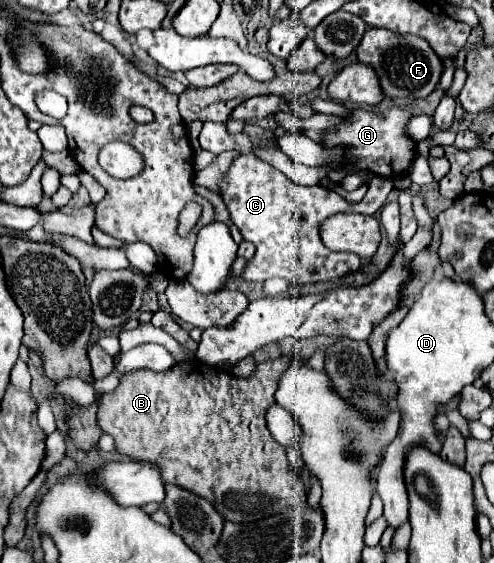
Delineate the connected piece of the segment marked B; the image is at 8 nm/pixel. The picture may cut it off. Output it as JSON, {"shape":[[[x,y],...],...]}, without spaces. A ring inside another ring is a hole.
{"shape":[[[289,358],[261,362],[253,378],[235,378],[225,370],[209,368],[199,360],[179,362],[167,372],[139,370],[125,374],[115,392],[103,394],[99,404],[99,424],[111,434],[119,454],[139,462],[153,462],[161,468],[167,484],[181,486],[205,500],[229,522],[255,522],[265,516],[297,508],[307,500],[303,480],[289,468],[285,448],[267,430],[265,412],[275,404],[275,390]]]}

